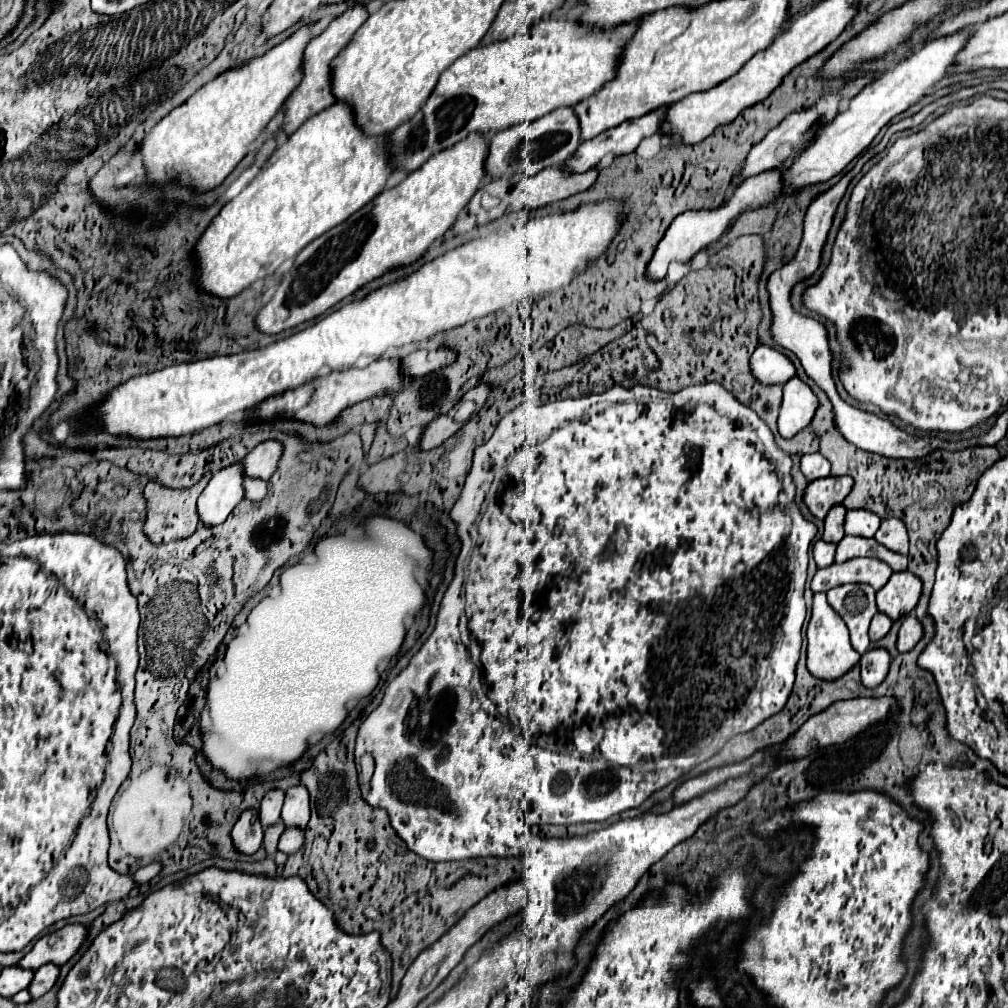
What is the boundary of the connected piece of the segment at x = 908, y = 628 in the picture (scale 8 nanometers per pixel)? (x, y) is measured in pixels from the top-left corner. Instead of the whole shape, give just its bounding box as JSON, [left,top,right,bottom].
[898,614,924,652]

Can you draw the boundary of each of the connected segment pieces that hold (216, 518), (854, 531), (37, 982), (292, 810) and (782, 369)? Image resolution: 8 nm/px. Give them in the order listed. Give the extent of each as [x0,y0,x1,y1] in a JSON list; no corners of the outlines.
[[198,460,244,526],[846,508,880,536],[28,964,58,1000],[282,784,310,826],[750,344,796,386]]

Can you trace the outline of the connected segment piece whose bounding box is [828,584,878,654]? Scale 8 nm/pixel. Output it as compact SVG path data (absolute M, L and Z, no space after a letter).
M844 584L828 592L828 604L840 614L850 630L850 642L856 652L864 654L870 646L868 626L876 608L876 592L868 584Z

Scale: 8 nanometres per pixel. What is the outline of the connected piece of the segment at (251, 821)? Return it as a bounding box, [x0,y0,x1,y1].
[232,808,264,854]

